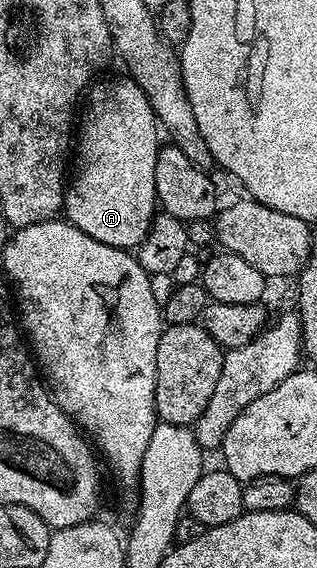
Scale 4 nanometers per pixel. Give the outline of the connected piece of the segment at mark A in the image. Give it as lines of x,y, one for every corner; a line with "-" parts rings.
123,76
97,84
88,91
81,128
77,130
75,172
64,191
63,212
68,223
91,238
114,248
131,250
143,243
157,214
156,158
161,147
159,123
144,90
131,77

